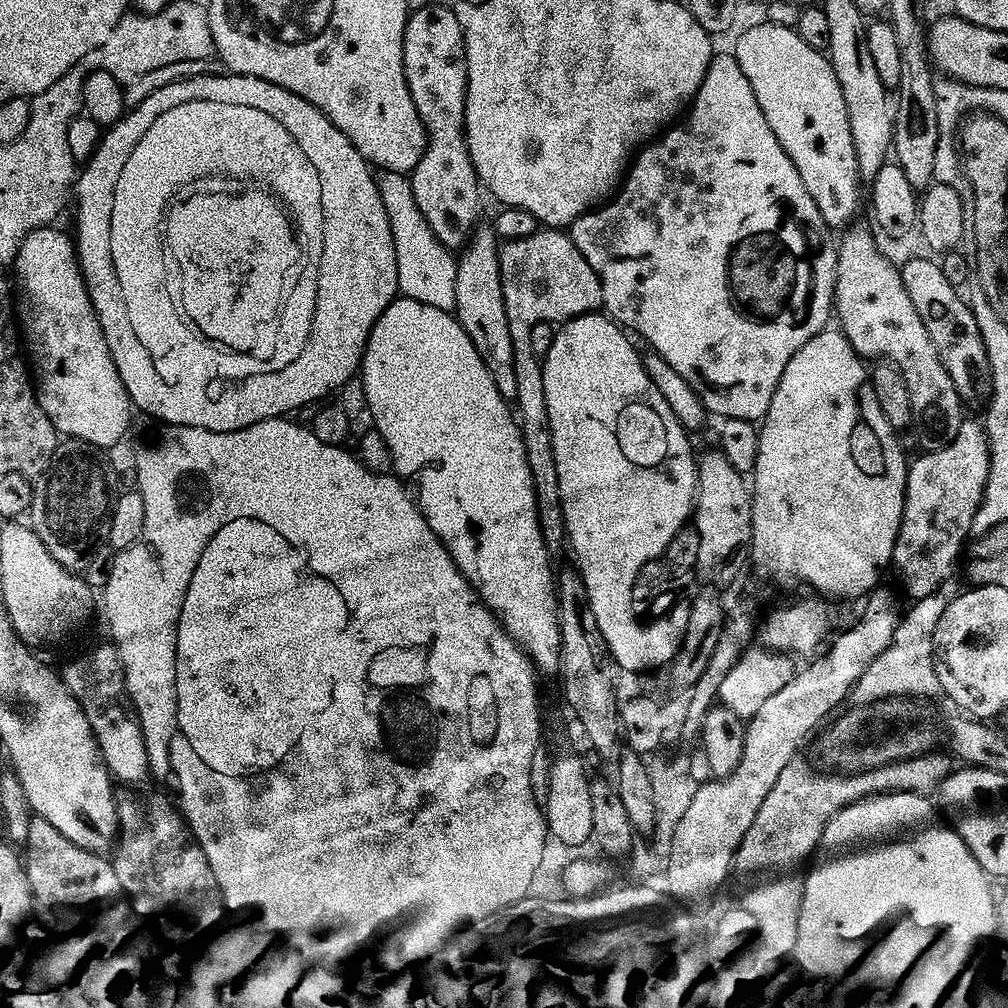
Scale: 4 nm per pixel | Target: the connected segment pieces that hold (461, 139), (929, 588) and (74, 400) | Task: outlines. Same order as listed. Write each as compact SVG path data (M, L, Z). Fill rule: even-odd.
M443 4L420 7L409 13L403 34L403 73L406 74L407 89L411 101L418 110L419 118L427 132L427 146L423 156L410 173L414 200L434 235L445 247L456 250L467 243L475 227L480 200L479 176L471 162L464 131L465 100L467 86L467 62L464 46L464 26L461 19Z
M965 419L951 444L928 450L925 456L909 463L904 509L891 562L909 601L915 602L926 598L926 594L940 591L952 576L952 567L959 556L961 559L972 532L974 514L980 509L989 470L988 437L979 419Z
M56 226L35 228L16 251L14 267L19 291L20 288L24 291L24 300L28 303L28 308L19 309L18 316L22 321L22 332L27 343L28 340L32 343L30 360L34 368L36 363L38 395L42 410L46 410L57 433L73 440L85 440L86 443L96 444L103 450L110 449L111 444L118 443L127 434L134 405L118 374L118 366L114 366L110 346L96 316L88 288L84 285L84 275L80 269L80 258L76 255L73 237L69 233L67 236L66 233L59 232Z

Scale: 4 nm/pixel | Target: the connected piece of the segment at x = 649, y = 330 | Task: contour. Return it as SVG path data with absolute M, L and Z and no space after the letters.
M731 51L721 56L720 53L713 55L702 78L702 86L692 97L683 119L673 123L663 135L645 143L635 153L619 191L603 206L593 207L579 216L570 226L570 235L578 250L582 250L586 262L590 262L592 269L600 275L603 311L625 329L642 334L642 338L646 338L646 342L650 342L650 346L654 346L654 350L658 350L658 354L662 354L662 358L666 358L666 362L682 374L704 404L705 411L713 417L716 415L716 418L763 421L782 378L782 370L786 370L786 362L790 362L790 358L794 358L794 354L798 354L810 338L825 331L827 324L824 323L834 312L838 244L835 239L832 241L833 229L822 218L818 206L814 206L814 198L810 198L810 190L806 190L802 183L802 174L798 174L790 154L786 154L786 150L782 150L782 142L774 138L774 130L770 130L770 122L766 122L762 106L758 106L750 81L746 74L742 74L742 66L738 66Z

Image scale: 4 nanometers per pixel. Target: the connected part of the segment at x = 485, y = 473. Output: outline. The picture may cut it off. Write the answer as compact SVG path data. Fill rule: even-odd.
M397 298L390 306L386 306L386 310L370 330L368 348L364 351L364 361L360 363L358 380L364 383L364 400L368 403L369 414L372 415L371 427L378 434L382 434L382 438L386 438L386 446L390 446L395 475L414 485L414 495L420 505L420 513L426 518L430 530L434 530L442 546L448 548L450 558L458 566L461 574L468 579L470 586L476 590L476 595L496 615L501 626L507 630L513 640L528 653L533 665L540 670L559 669L560 623L556 617L556 582L554 567L552 568L551 562L548 561L548 544L544 541L543 530L540 529L540 512L536 509L536 484L532 481L532 468L528 465L530 449L524 445L524 436L520 432L517 417L509 401L504 399L498 386L494 386L494 379L479 357L469 334L466 334L466 330L451 311L428 306L425 302Z

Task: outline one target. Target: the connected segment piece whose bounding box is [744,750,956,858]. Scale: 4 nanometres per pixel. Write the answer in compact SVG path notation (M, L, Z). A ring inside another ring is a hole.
M933 750L927 753L926 758L900 760L861 773L818 773L812 768L806 753L798 751L790 758L771 787L744 836L780 836L780 840L776 840L776 852L810 858L819 849L821 836L830 818L854 801L864 800L868 796L884 795L887 792L914 792L925 795L931 793L930 790L935 791L956 766L949 753L938 753L939 751Z

